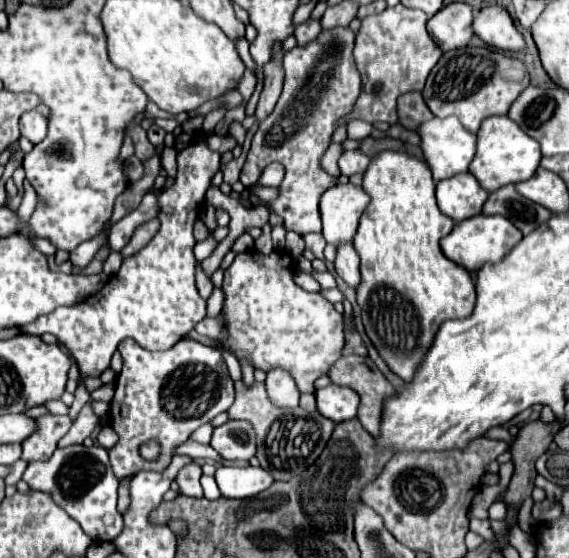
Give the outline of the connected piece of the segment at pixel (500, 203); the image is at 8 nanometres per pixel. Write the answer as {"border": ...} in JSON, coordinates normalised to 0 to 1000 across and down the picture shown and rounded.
{"border":[[[900,330],[865,344],[858,351],[847,380],[851,384],[879,384],[879,387],[893,391],[917,419],[931,419],[949,401],[963,398],[970,387],[970,380],[963,373],[910,348]]]}

